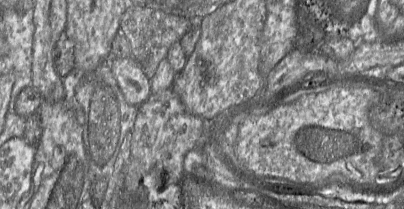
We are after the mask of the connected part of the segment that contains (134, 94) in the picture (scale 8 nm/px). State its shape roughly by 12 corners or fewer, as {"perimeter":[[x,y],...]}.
{"perimeter":[[111,57],[127,103],[150,97],[150,78],[135,59]]}

